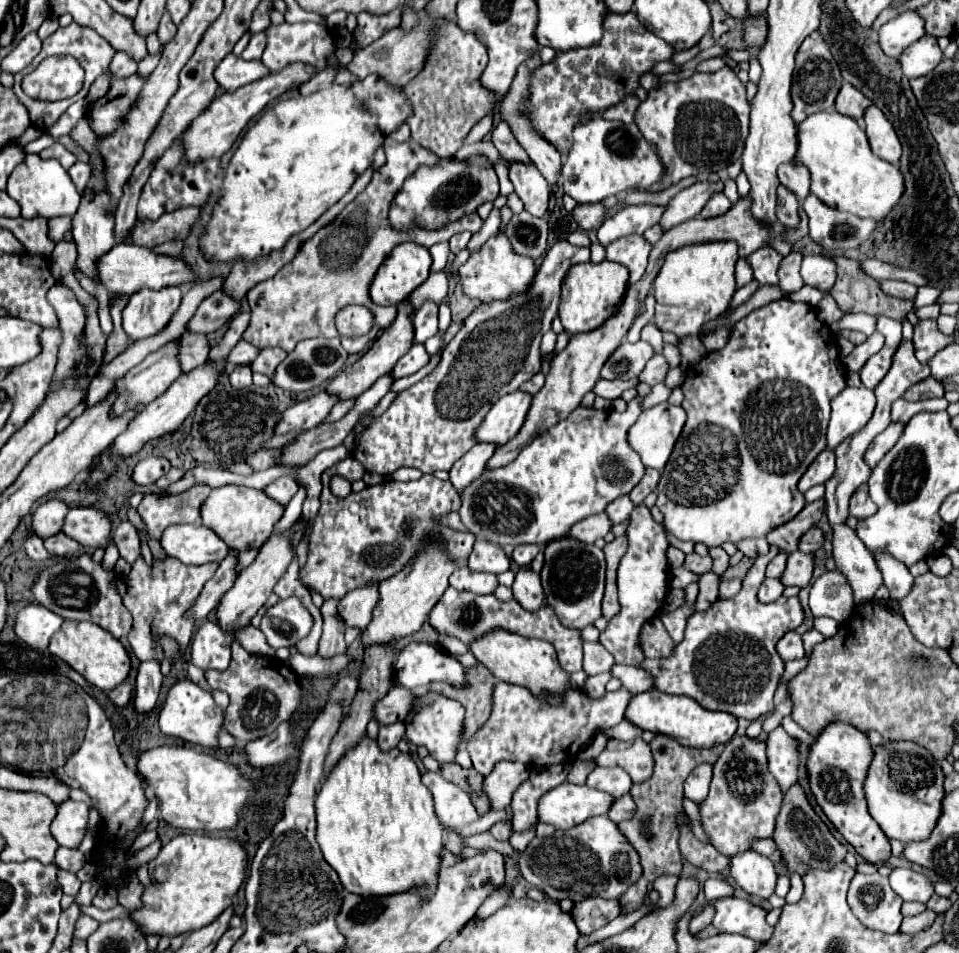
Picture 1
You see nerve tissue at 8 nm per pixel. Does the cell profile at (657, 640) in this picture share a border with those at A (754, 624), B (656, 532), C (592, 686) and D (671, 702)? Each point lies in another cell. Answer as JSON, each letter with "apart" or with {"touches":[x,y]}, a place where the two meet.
{"A":{"touches":[662,657]},"B":{"touches":[640,636]},"C":"apart","D":"apart"}

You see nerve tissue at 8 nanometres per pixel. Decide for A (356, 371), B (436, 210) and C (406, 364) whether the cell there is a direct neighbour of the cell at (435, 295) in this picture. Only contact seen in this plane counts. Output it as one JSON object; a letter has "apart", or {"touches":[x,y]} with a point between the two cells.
{"A":{"touches":[410,307]},"B":"apart","C":"apart"}

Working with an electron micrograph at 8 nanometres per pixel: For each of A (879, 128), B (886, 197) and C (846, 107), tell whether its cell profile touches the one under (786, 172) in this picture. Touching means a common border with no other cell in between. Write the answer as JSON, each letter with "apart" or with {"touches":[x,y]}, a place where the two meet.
{"A":"apart","B":{"touches":[806,170]},"C":"apart"}

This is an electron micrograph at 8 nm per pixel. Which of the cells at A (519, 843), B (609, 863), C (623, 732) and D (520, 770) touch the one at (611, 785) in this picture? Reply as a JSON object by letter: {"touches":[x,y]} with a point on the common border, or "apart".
{"A":"apart","B":"apart","C":"apart","D":"apart"}

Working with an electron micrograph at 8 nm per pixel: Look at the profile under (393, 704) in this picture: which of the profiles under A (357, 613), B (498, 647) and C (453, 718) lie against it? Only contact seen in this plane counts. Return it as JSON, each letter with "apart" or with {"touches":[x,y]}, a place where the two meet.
{"A":"apart","B":"apart","C":{"touches":[410,715]}}

